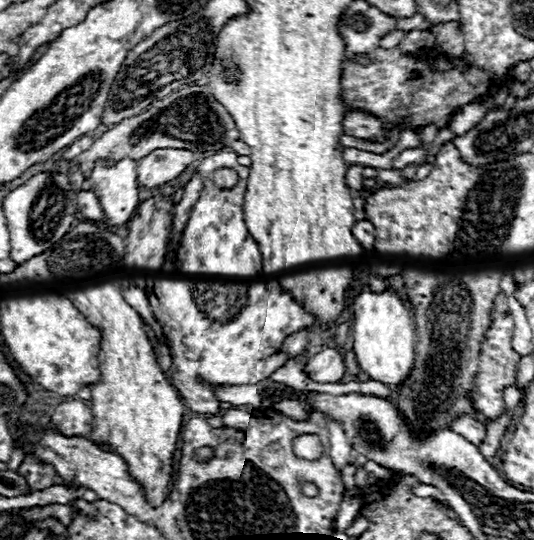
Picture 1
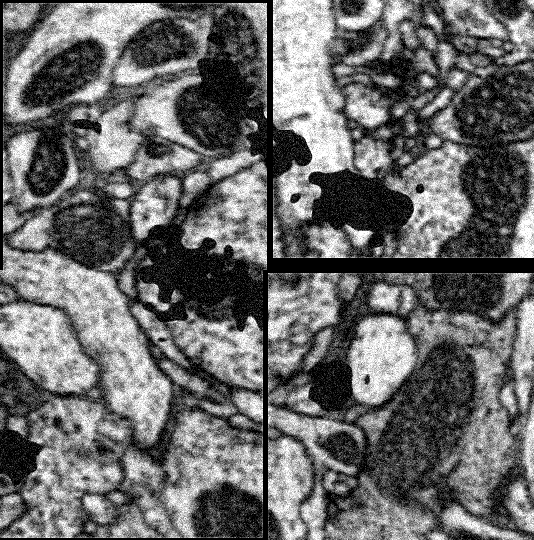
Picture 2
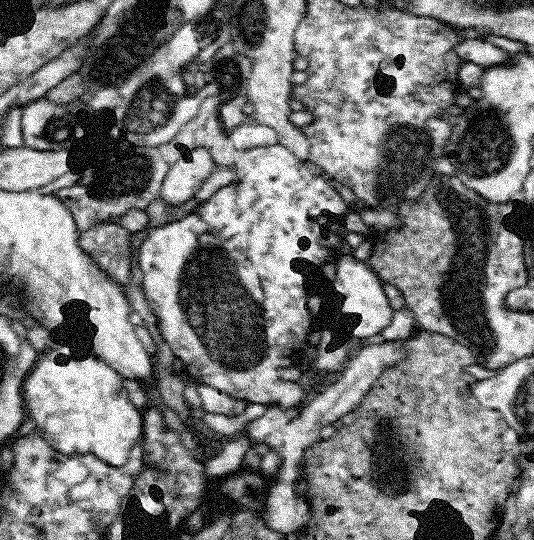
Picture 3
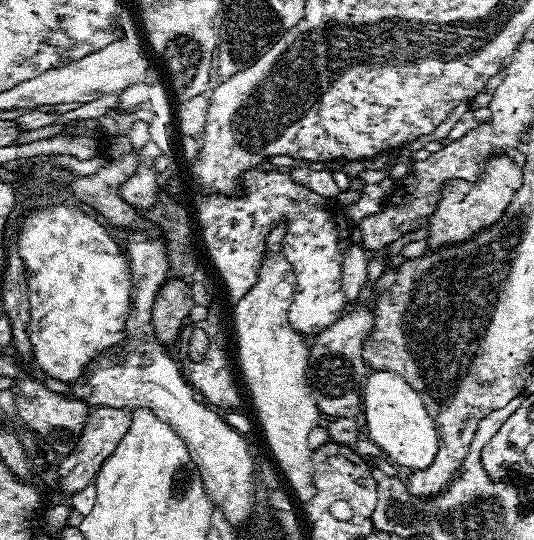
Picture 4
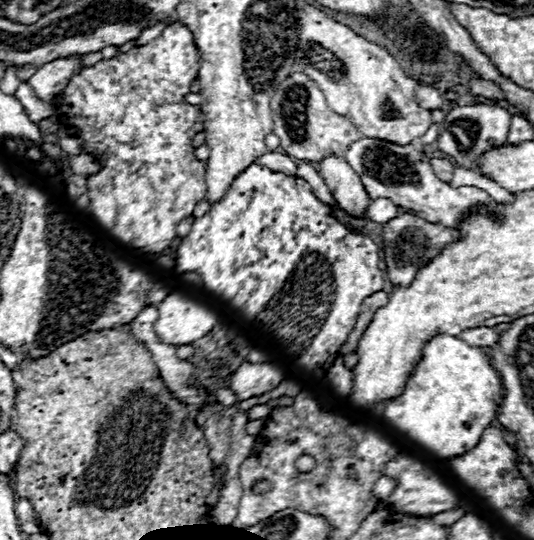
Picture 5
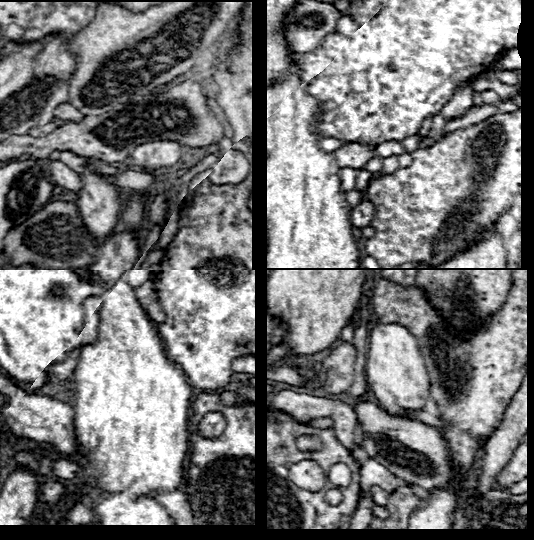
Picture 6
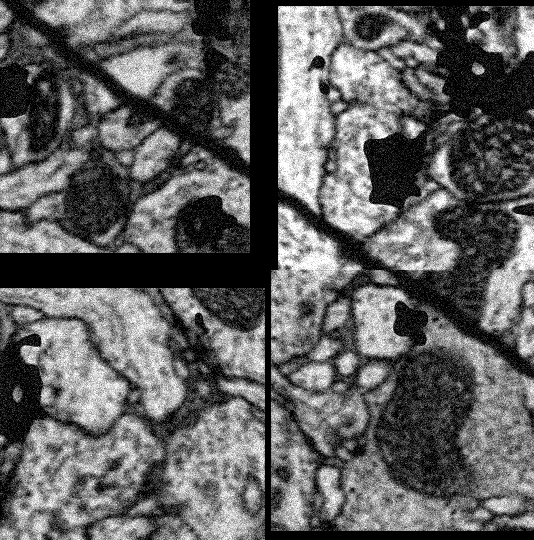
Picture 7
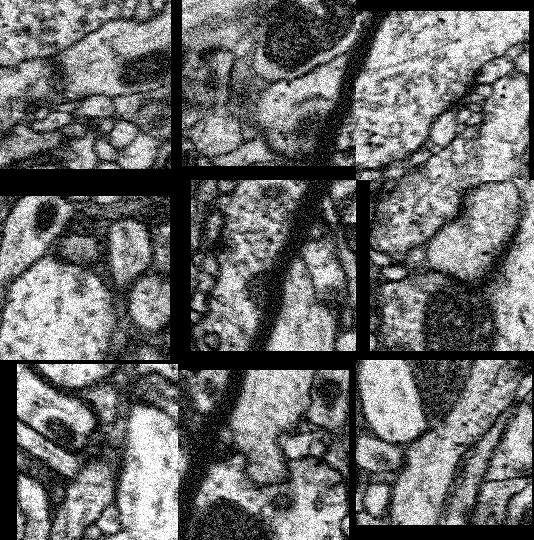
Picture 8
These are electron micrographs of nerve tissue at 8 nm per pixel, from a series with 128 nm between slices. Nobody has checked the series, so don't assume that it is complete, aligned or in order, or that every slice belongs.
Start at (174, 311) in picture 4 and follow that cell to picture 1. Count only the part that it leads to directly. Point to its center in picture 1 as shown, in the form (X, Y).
(146, 252)

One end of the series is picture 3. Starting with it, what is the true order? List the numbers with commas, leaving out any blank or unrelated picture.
3, 5, 7, 2, 1, 6, 8, 4

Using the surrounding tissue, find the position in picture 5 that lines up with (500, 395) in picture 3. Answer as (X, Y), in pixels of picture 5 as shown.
(28, 403)

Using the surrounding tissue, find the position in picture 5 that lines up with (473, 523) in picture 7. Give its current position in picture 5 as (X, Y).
(75, 536)

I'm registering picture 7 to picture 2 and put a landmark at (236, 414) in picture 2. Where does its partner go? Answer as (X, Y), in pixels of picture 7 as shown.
(258, 416)

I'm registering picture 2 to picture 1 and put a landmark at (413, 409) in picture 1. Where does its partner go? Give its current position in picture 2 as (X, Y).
(404, 444)

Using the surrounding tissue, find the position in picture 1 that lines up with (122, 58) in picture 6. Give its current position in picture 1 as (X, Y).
(139, 72)

